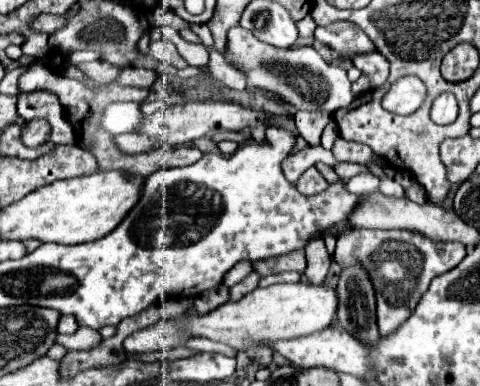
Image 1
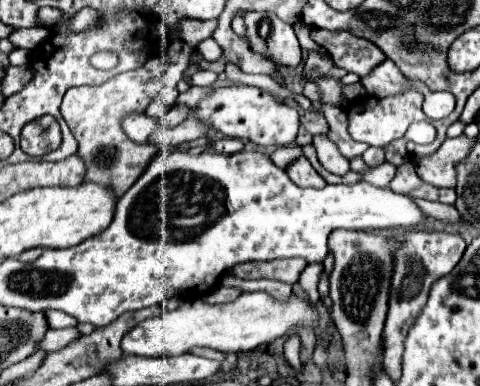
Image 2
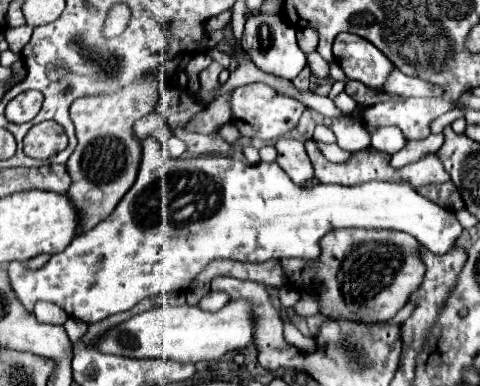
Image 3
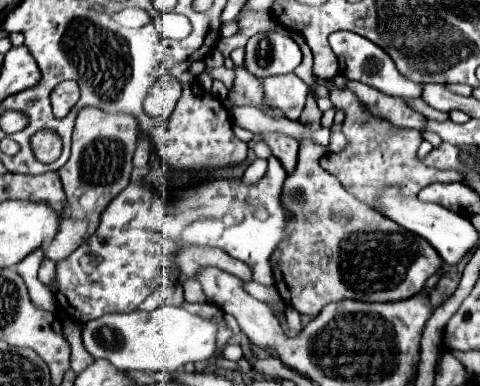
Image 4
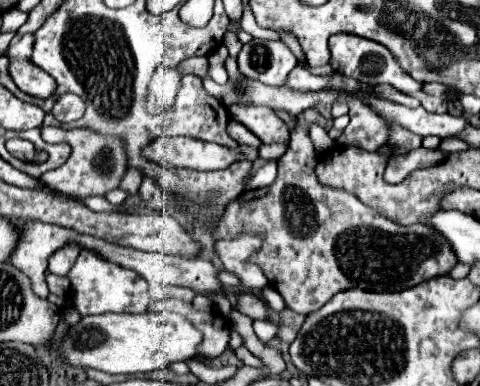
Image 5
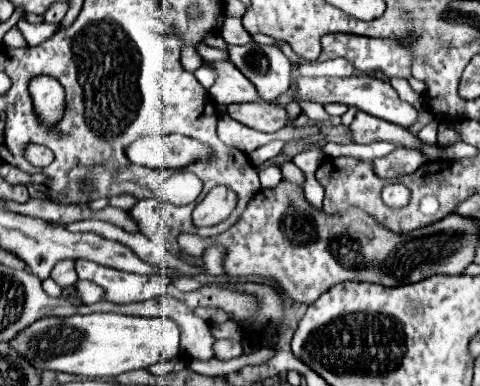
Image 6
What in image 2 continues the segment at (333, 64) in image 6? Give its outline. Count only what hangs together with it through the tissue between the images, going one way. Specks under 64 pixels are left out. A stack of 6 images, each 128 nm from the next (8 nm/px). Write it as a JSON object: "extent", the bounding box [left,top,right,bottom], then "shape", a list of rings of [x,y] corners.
{"extent":[190,86,300,146],"shape":[[[228,86],[218,88],[214,94],[210,94],[206,100],[200,102],[196,110],[190,112],[192,116],[200,118],[202,122],[216,128],[220,134],[230,138],[246,138],[260,146],[288,146],[296,140],[300,116],[298,110],[278,102],[268,92],[256,88],[256,86]]]}

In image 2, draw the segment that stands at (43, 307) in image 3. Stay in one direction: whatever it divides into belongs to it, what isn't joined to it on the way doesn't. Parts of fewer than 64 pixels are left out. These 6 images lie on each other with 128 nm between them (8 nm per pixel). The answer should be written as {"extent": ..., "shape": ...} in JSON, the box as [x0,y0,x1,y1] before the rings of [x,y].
{"extent":[44,310,76,328],"shape":[[[44,310],[44,316],[48,322],[48,328],[68,328],[68,326],[76,324],[76,318],[68,316],[60,310]]]}

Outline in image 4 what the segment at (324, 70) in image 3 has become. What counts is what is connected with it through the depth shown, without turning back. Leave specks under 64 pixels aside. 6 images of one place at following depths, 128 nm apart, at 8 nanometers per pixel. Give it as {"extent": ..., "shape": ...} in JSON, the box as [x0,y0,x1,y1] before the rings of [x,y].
{"extent":[320,86,460,206],"shape":[[[334,86],[334,90],[330,92],[330,100],[346,114],[344,136],[348,140],[348,146],[340,154],[324,154],[320,158],[320,166],[328,174],[336,176],[340,184],[358,200],[366,202],[368,206],[376,204],[380,188],[388,188],[388,184],[400,186],[400,192],[404,192],[404,196],[416,196],[424,186],[434,182],[460,182],[460,172],[440,172],[420,164],[420,160],[416,158],[416,150],[422,142],[420,130],[402,128],[380,116],[372,116],[358,100],[358,96],[350,90]]]}

